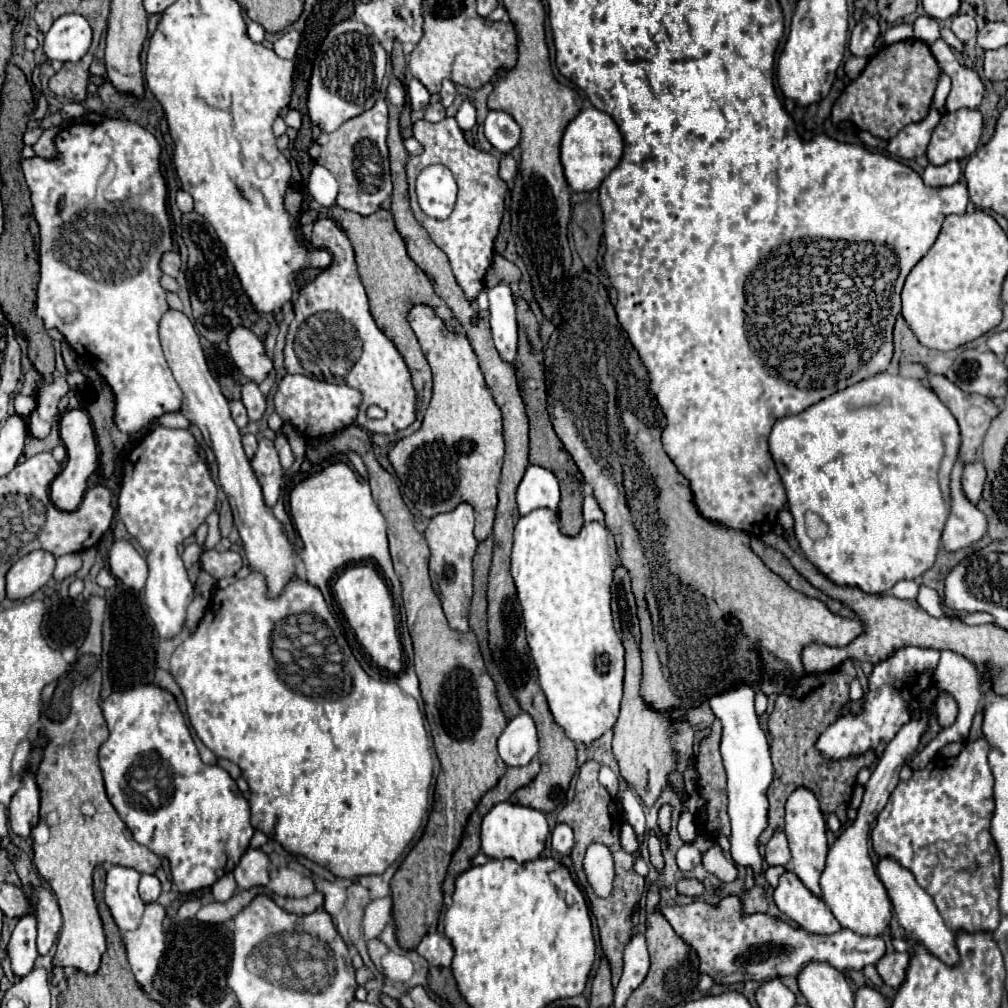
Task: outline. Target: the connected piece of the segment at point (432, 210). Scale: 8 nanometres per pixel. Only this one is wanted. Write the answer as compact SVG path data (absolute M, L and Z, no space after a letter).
M441 164L425 168L417 178L417 198L427 216L437 220L449 218L457 200L457 182L453 174Z

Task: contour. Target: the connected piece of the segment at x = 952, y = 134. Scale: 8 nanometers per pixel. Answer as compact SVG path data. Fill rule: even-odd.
M959 108L957 112L945 112L933 130L927 156L929 162L939 166L949 160L963 160L971 156L979 144L983 128L983 116L979 110Z

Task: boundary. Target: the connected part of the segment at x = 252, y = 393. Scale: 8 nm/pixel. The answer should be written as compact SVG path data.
M247 382L243 386L243 396L241 396L241 402L245 404L247 408L247 414L249 414L249 420L259 420L265 412L265 398L263 394L259 392L259 386L255 382Z

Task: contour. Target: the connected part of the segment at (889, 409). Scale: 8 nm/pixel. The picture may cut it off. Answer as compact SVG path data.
M887 372L875 374L871 378L865 378L857 384L841 390L841 392L835 392L795 416L779 418L769 436L769 452L775 460L777 472L781 470L781 480L783 480L783 486L787 492L787 506L795 520L795 538L799 540L799 546L801 546L805 558L827 580L833 580L833 584L855 586L855 588L861 588L865 594L885 596L885 594L889 594L893 584L897 584L899 580L919 578L923 572L927 572L935 564L935 556L941 546L941 532L943 532L943 526L945 526L945 520L947 520L951 508L949 474L957 460L959 444L961 442L959 442L957 420L951 416L949 408L937 398L937 394L931 388L925 388L921 384L921 380L917 380L917 378L903 378L899 374L887 374Z

